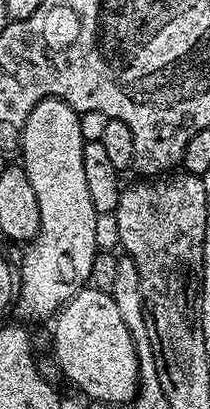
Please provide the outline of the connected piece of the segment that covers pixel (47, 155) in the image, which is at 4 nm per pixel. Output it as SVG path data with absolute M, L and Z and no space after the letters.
M52 96L48 100L37 102L23 127L21 145L21 166L27 172L37 194L37 206L41 210L39 232L34 240L26 245L23 252L23 265L17 268L17 310L27 320L43 320L54 317L59 309L71 300L90 281L93 270L93 258L99 244L99 224L93 202L89 198L89 186L85 186L85 162L80 113L75 112L65 103Z

